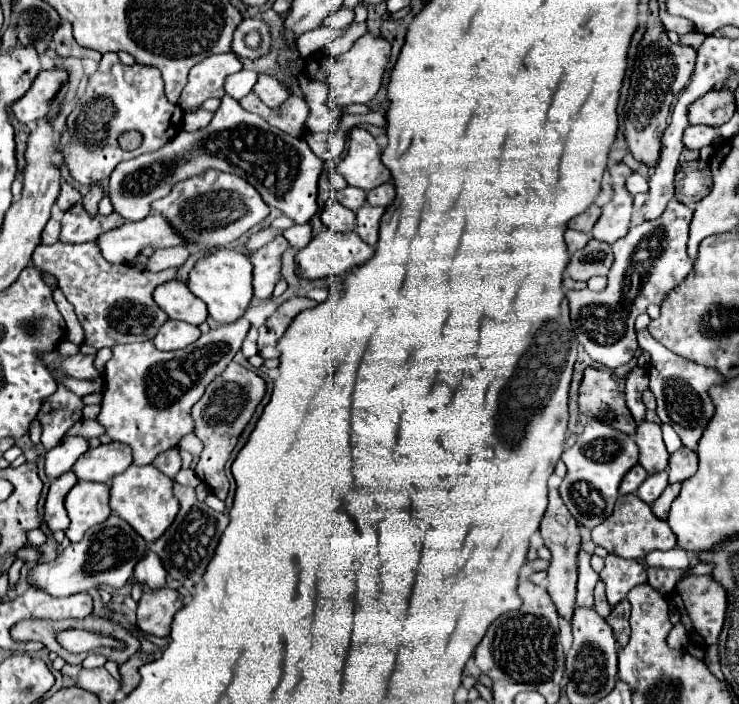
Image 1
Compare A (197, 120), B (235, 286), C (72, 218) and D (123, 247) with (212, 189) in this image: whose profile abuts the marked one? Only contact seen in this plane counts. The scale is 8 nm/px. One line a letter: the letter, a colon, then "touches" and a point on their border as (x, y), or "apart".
A: apart
B: touches (218, 247)
C: apart
D: touches (172, 225)

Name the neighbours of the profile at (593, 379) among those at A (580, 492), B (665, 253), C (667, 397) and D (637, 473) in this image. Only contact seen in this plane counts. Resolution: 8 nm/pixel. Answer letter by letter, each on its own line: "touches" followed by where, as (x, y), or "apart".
A: touches (611, 427)
B: touches (603, 365)
C: apart
D: apart

